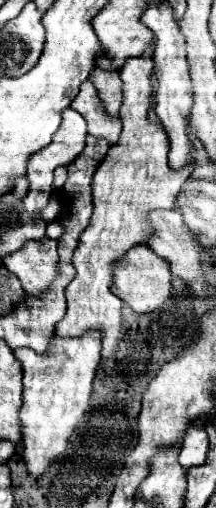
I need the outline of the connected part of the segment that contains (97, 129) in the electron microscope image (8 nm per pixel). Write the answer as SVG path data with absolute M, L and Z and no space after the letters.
M85 81L81 85L79 95L73 99L71 107L75 111L79 111L89 125L89 133L93 137L101 137L107 139L109 145L115 145L119 141L121 135L121 121L119 119L111 119L105 111L103 101L99 99L99 93L95 89L95 85L91 81Z

